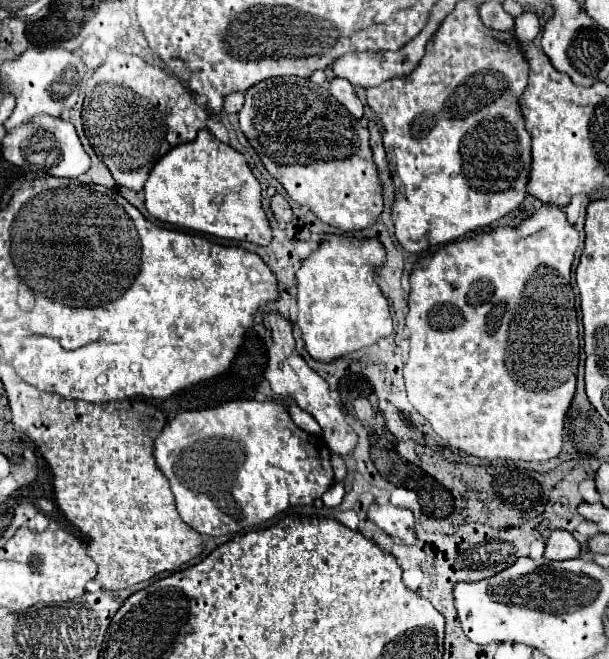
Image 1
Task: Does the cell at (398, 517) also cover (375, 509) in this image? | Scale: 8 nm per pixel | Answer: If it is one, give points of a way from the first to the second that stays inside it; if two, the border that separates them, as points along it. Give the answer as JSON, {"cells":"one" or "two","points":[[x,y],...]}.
{"cells":"one","points":[[384,515]]}

